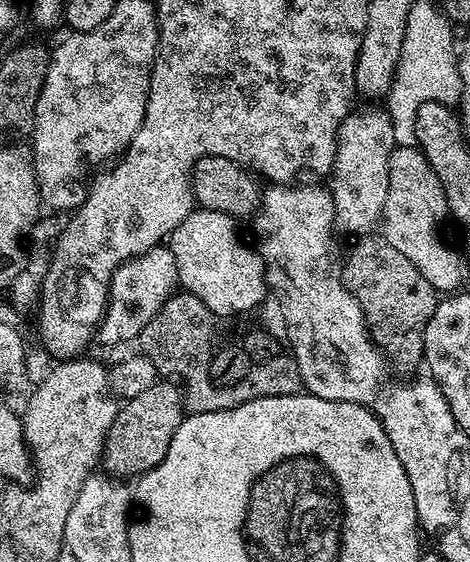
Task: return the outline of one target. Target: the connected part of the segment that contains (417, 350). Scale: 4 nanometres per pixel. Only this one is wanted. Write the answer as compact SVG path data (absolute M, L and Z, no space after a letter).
M361 238L343 260L345 288L356 298L369 326L369 335L385 353L388 363L401 372L409 372L422 363L425 354L425 331L439 299L436 288L423 278L421 271L395 250L384 238Z

